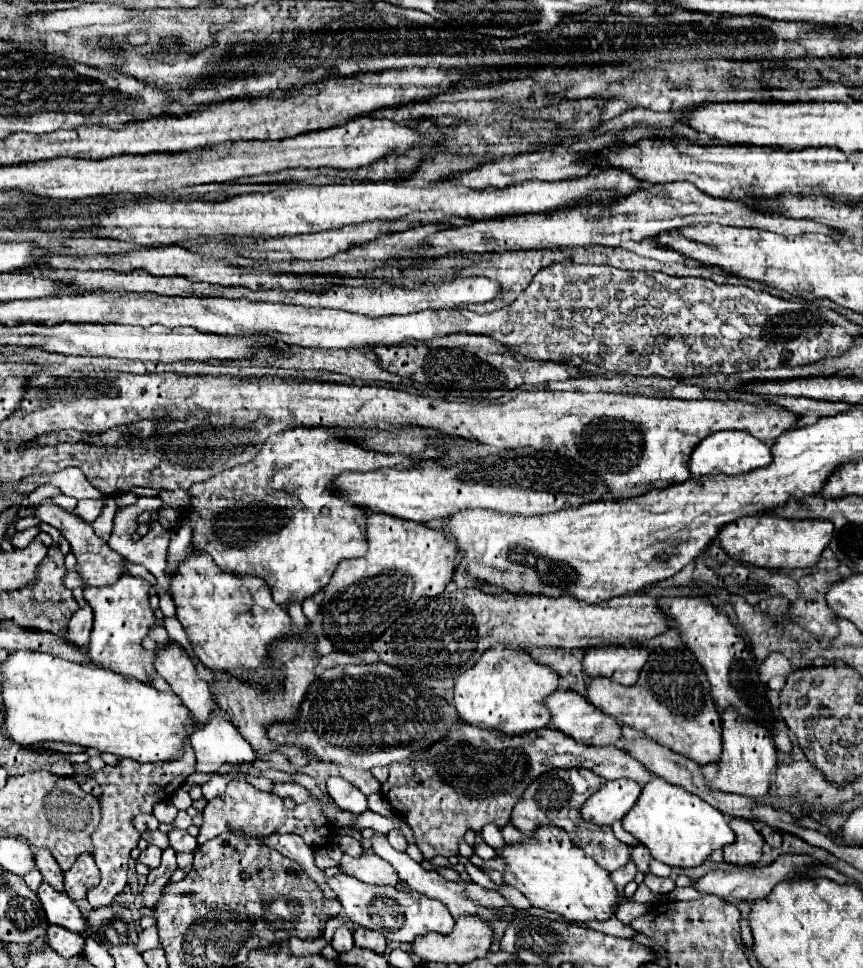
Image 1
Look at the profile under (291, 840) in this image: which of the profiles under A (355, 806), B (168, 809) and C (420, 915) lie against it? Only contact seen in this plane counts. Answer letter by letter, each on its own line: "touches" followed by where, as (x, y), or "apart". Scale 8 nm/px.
A: apart
B: apart
C: touches (329, 887)

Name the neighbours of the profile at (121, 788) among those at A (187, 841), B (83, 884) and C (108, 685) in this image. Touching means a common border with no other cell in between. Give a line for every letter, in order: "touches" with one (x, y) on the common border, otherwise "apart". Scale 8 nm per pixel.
A: apart
B: touches (99, 872)
C: touches (157, 761)

